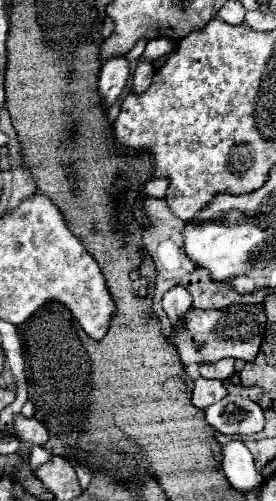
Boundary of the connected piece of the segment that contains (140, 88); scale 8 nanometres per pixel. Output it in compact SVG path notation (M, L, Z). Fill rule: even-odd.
M140 61L136 71L134 71L134 85L132 85L132 91L134 93L144 93L150 83L152 83L152 75L154 75L154 65L150 61Z

